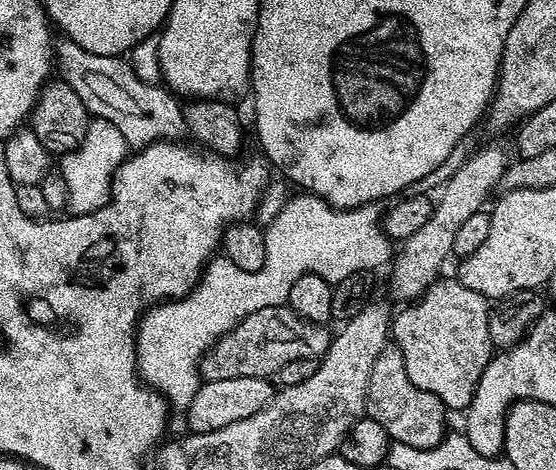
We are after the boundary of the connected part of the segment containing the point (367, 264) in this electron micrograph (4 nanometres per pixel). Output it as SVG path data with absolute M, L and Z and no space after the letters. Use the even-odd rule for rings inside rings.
M295 193L292 194L287 200L287 204L284 207L279 208L277 217L271 223L266 224L263 236L267 244L265 245L265 265L261 265L259 271L246 271L241 269L237 265L233 265L233 261L226 257L212 258L211 262L207 264L203 269L203 276L199 279L198 285L193 288L185 297L180 299L172 299L165 303L159 303L156 307L152 307L151 310L143 312L143 317L139 321L138 328L135 333L135 363L139 366L139 378L147 384L148 387L152 387L155 391L158 391L168 404L172 408L181 407L181 409L187 409L190 402L193 401L194 394L197 393L201 382L201 376L199 374L199 361L203 358L206 351L212 347L217 340L220 339L225 333L229 333L229 329L233 329L238 325L245 317L249 317L249 313L257 313L257 309L269 309L270 307L282 307L287 302L289 297L289 289L293 289L293 281L297 281L297 277L301 277L307 273L317 273L321 277L325 277L325 281L329 284L337 284L341 281L345 281L345 277L349 277L353 273L361 273L362 271L374 272L375 267L379 267L390 264L393 259L393 243L392 240L387 238L387 234L383 232L381 226L381 207L378 202L369 203L365 207L358 209L336 209L316 195L310 193Z

